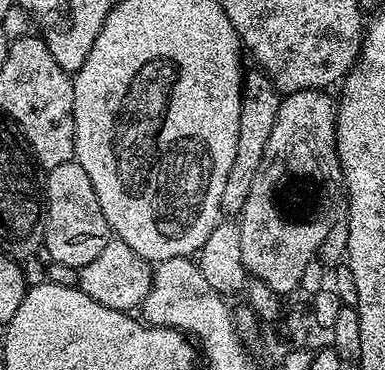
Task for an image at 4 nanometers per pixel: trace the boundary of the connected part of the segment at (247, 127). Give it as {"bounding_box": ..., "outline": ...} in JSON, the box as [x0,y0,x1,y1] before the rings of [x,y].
{"bounding_box":[220,69,281,217],"outline":[[[258,69],[248,70],[243,76],[243,100],[241,101],[241,129],[237,129],[237,157],[233,157],[233,169],[225,177],[225,190],[221,193],[220,212],[227,217],[238,216],[253,189],[253,177],[265,157],[265,145],[269,133],[273,133],[273,121],[277,121],[277,109],[281,102],[280,92],[275,90],[273,81]]]}

